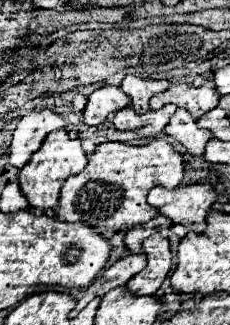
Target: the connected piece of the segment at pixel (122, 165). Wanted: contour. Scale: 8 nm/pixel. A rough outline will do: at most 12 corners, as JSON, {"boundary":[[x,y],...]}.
{"boundary":[[166,139],[100,143],[64,181],[58,217],[128,231],[182,183]]}

